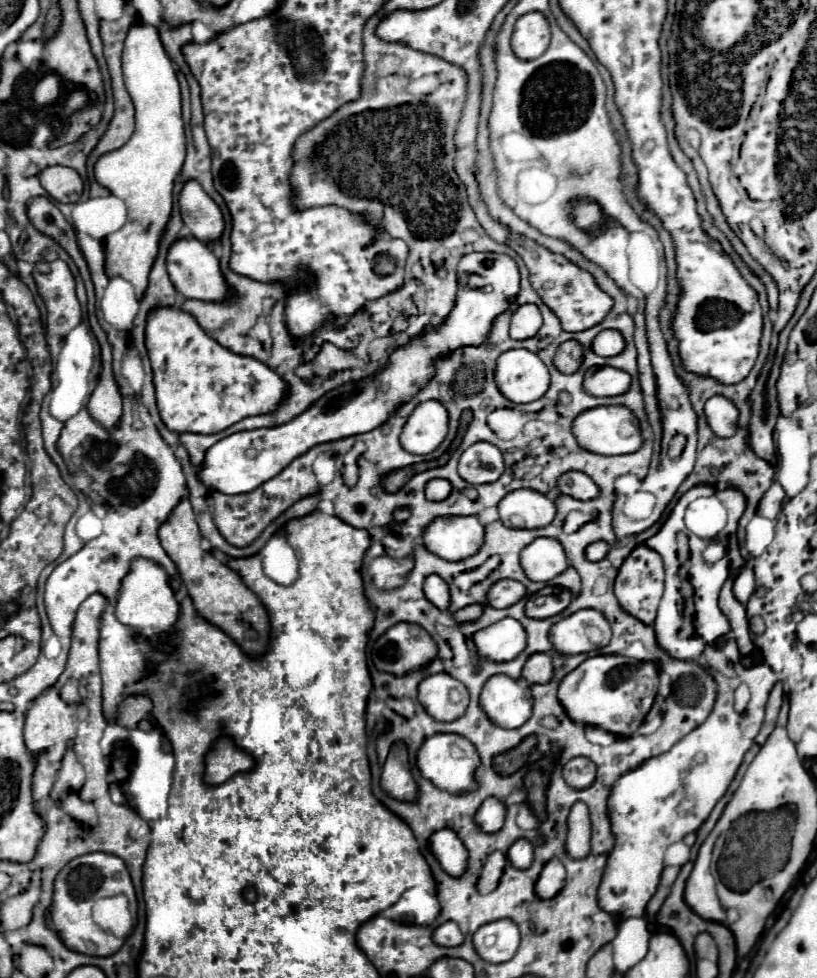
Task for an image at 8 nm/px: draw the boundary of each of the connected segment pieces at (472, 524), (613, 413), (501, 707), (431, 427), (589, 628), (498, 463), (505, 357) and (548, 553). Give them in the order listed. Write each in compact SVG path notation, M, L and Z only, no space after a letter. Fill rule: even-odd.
M437 517L427 525L421 543L445 561L461 561L479 551L483 525L477 517Z
M595 407L577 415L573 421L573 435L583 449L599 455L621 455L633 453L641 447L641 435L635 415L627 407Z
M493 675L491 679L487 679L479 703L495 725L515 729L531 717L533 697L525 679Z
M441 401L419 403L401 431L401 447L409 453L425 455L435 451L447 435L449 413Z
M581 609L559 619L549 631L549 637L557 653L577 655L605 647L611 639L611 629L599 611Z
M475 443L459 459L459 475L473 483L493 483L503 475L503 455L491 443Z
M509 349L497 359L495 383L509 401L531 403L549 389L549 371L535 353Z
M537 537L521 551L521 567L531 581L551 581L563 573L569 563L559 541L549 537Z

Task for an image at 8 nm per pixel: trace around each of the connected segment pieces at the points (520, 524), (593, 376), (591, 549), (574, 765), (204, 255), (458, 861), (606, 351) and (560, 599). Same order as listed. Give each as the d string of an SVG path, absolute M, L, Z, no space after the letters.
M517 489L507 493L499 505L499 519L505 527L513 529L539 529L553 521L555 505L547 495L531 491L531 489Z
M593 367L585 371L583 389L595 397L621 395L629 389L631 375L615 367Z
M595 541L595 543L591 543L591 545L585 549L585 557L587 557L589 561L601 561L601 559L607 555L607 551L609 551L609 545L607 545L605 541Z
M575 757L563 767L565 783L575 789L585 789L595 781L595 765L587 757Z
M179 239L171 245L167 255L167 271L171 275L171 281L179 293L183 293L187 299L201 299L201 301L229 301L233 299L233 289L229 289L221 269L219 261L213 255L213 251L197 241L197 239Z
M441 829L441 831L433 833L429 843L431 843L433 855L437 857L437 861L441 863L441 867L449 875L459 877L465 871L465 867L467 867L467 849L451 829Z
M601 331L591 343L591 349L601 357L613 357L621 353L623 347L625 347L625 341L619 331Z
M553 587L551 593L539 591L527 599L525 613L527 617L533 617L533 619L547 619L561 613L571 603L571 599L573 599L571 591L563 587Z

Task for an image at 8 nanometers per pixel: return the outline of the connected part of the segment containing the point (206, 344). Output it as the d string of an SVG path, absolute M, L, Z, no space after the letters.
M163 307L151 311L145 335L157 407L169 431L219 433L245 417L279 409L289 397L289 385L277 371L255 357L225 349L215 339L207 337L197 321L181 309Z

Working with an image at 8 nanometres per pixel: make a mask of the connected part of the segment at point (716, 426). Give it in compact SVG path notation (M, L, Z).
M715 395L705 403L705 417L717 437L731 437L737 431L739 411L729 399L721 395Z

